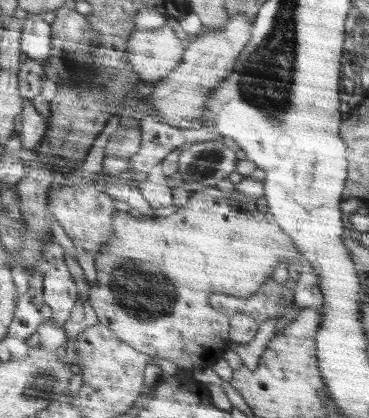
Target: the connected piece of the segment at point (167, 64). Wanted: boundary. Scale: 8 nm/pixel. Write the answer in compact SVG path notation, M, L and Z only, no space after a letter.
M167 17L165 24L154 30L135 30L131 36L127 57L143 81L158 82L182 61L186 44L171 28L171 19L177 17Z

